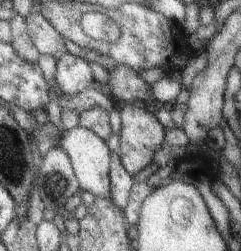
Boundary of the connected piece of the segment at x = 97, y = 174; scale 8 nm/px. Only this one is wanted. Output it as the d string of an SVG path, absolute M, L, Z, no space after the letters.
M78 125L75 128L71 128L71 130L62 132L58 146L70 159L72 170L80 189L92 193L95 197L105 196L110 200L110 179L108 173L111 163L111 152L106 142L97 134L91 132L91 130Z

